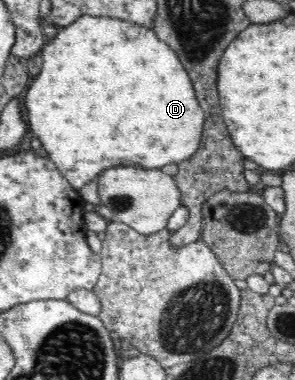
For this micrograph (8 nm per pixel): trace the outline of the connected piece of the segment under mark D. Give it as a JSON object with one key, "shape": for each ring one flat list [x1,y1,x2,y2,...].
{"shape":[[81,16,78,17,71,25,68,25,68,27,60,29,57,35,52,40,48,41,44,47,42,47,41,53,42,59,44,59,42,73,40,73,40,75,38,75,38,77,32,81,32,85,30,85,30,89,28,89,26,97,24,97,24,99,26,99,26,103,24,103,24,105,26,105,26,121,28,121,28,127,30,127,30,131,32,131,30,135,36,135,36,137,42,141,42,145,44,145,44,149,48,151,48,155,50,155,52,163,56,164,56,167,60,170,60,173,69,181,74,189,82,189,82,187,84,187,84,185,86,185,86,183,89,181,96,180,104,170,114,168,116,166,140,166,146,169,158,169,164,167,164,165,170,165,170,163,174,163,174,165,179,164,180,161,188,160,188,157,191,157,192,153,197,153,197,150,201,145,201,135,205,124,204,110,202,110,202,106,200,106,198,99,196,99,196,93,192,91,192,83,188,81,188,75,184,73,184,67,182,67,180,60,178,60,177,54,174,53,164,41,158,39,153,30,146,29,142,25,138,25,136,23,122,21,112,17]]}

